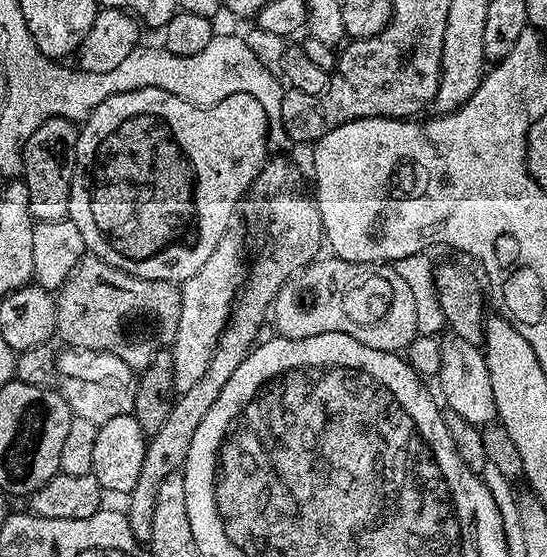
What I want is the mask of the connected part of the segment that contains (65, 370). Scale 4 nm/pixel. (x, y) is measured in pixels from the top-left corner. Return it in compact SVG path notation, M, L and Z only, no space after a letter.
M66 349L58 355L57 390L62 392L66 404L74 415L84 417L84 421L100 424L112 421L112 417L129 415L134 410L138 380L136 373L120 357L103 351Z

